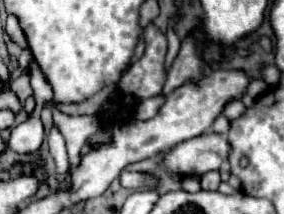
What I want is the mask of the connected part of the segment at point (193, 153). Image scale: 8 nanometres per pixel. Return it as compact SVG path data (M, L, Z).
M205 132L197 138L177 144L171 152L163 154L163 164L179 174L205 174L219 170L229 158L229 142L217 132Z

